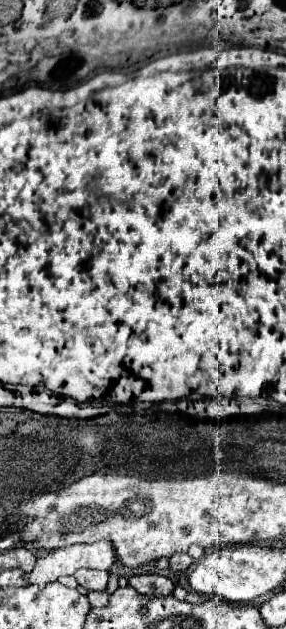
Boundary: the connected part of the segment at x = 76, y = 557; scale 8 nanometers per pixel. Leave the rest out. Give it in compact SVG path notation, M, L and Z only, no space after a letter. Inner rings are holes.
M111 541L79 543L61 549L43 551L37 555L37 563L31 573L25 573L29 583L45 587L49 581L57 581L61 575L73 575L77 569L105 569L109 571L115 561L115 549Z

